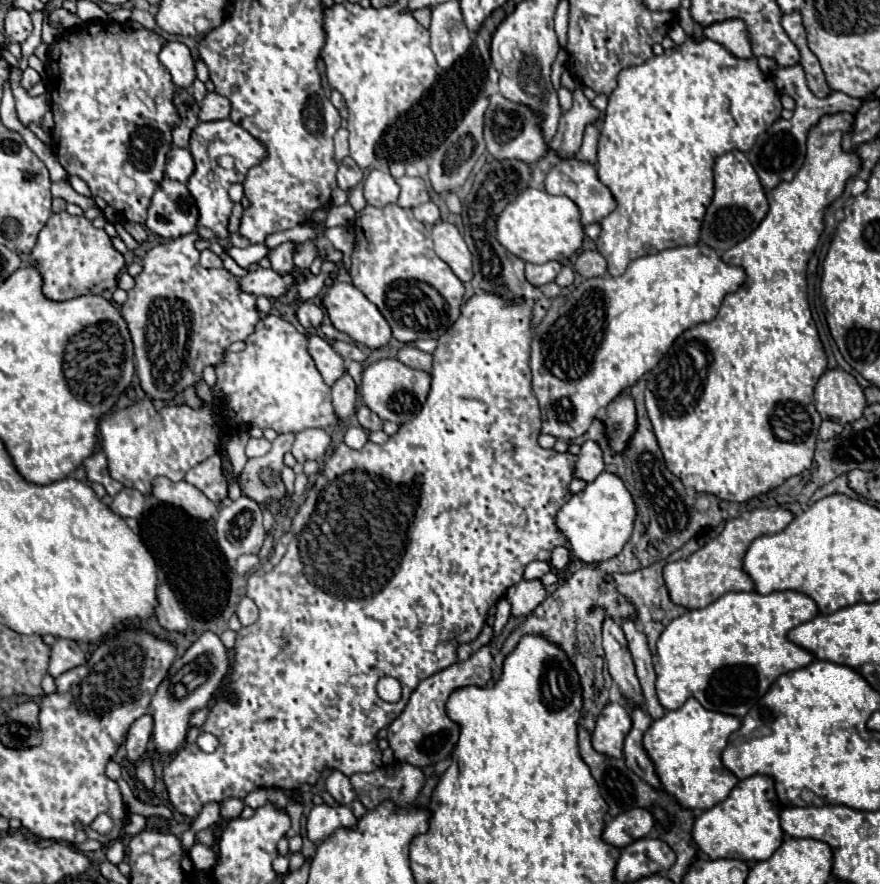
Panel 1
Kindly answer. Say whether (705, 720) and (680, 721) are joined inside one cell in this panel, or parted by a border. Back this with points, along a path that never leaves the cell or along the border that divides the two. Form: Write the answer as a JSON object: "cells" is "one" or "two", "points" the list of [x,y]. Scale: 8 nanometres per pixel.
{"cells":"one","points":[[692,725]]}

